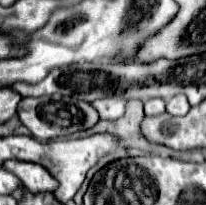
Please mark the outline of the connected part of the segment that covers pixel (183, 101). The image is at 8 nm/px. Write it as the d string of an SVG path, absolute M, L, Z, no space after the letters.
M173 95L169 101L167 101L167 113L171 115L185 115L189 111L189 101L185 95Z

